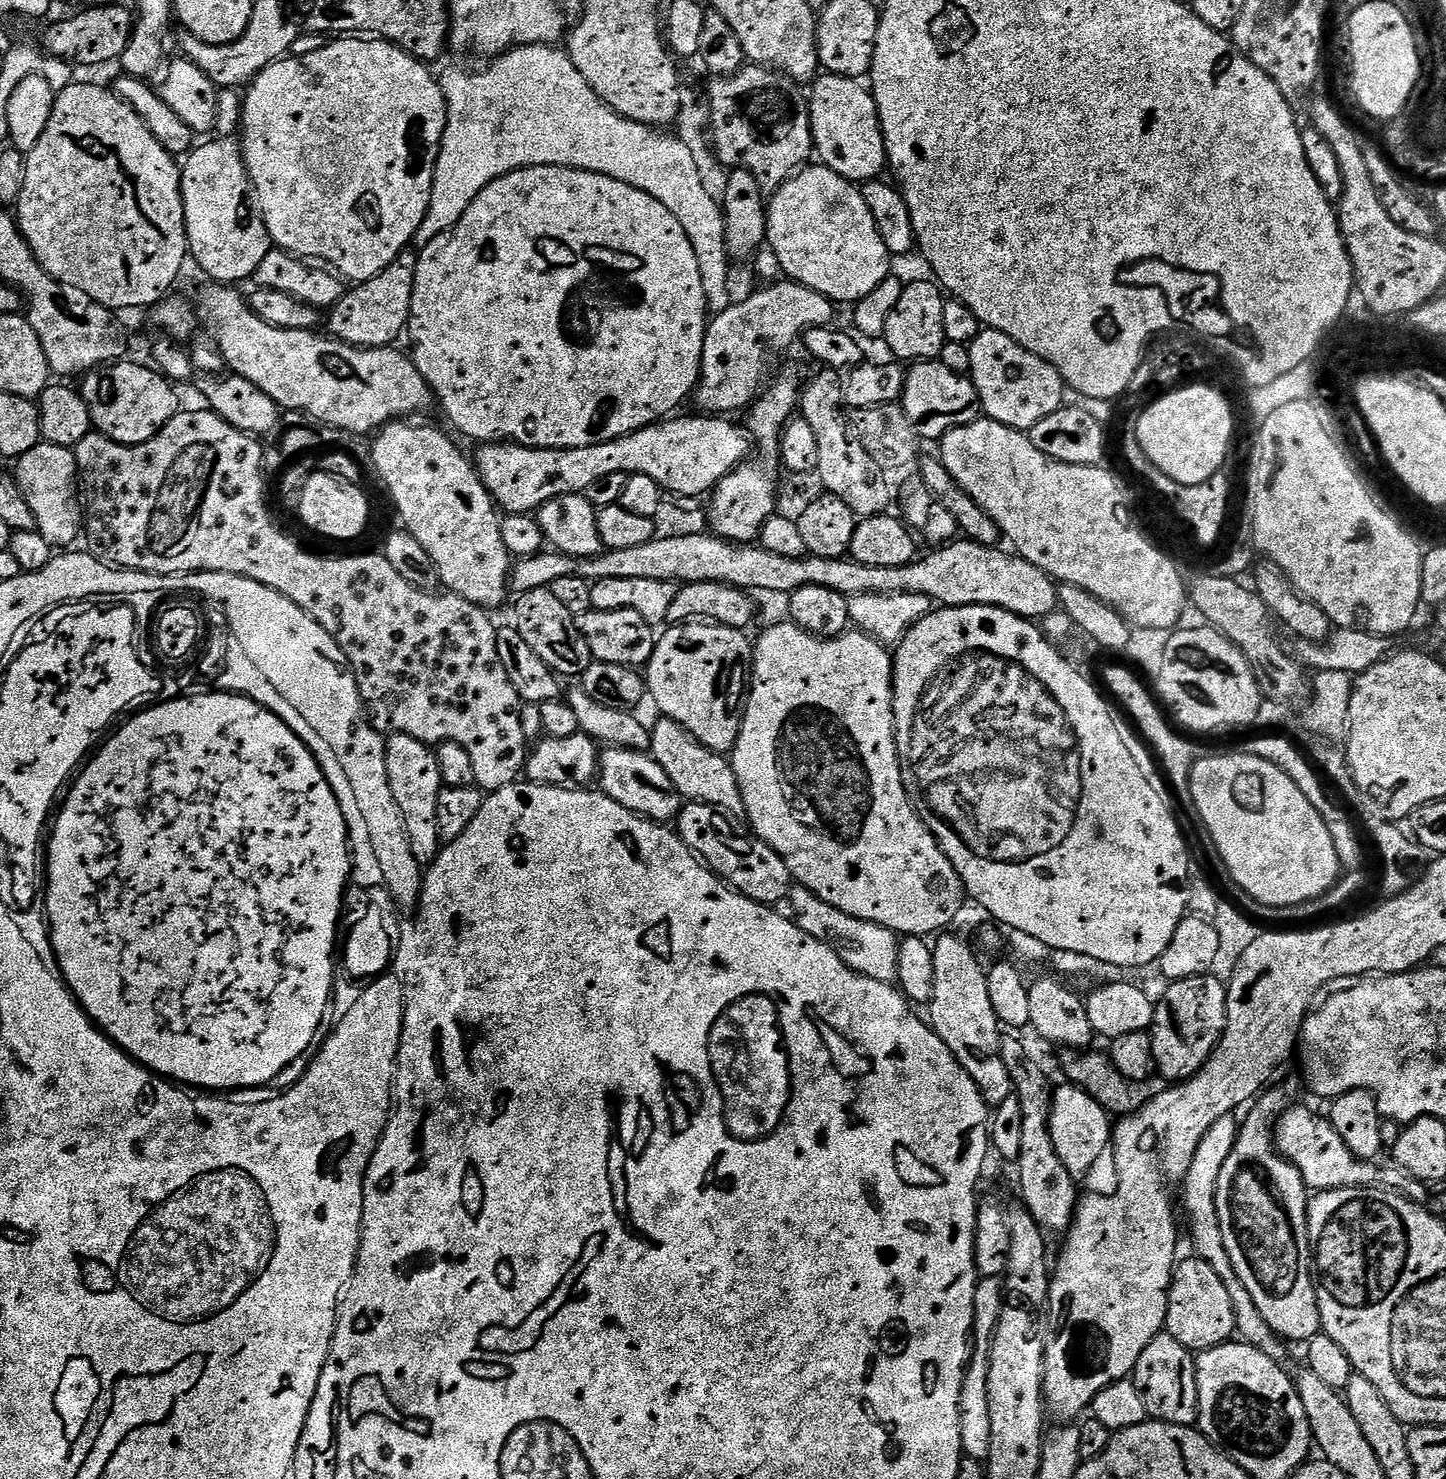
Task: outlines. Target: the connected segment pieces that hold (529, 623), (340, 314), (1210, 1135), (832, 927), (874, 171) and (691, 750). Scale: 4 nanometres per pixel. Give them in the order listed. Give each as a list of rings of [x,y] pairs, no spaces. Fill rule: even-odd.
[[[551,587],[521,592],[516,599],[516,620],[514,627],[518,634],[534,649],[534,654],[546,662],[553,672],[561,678],[567,676],[583,677],[584,672],[594,663],[590,654],[590,646],[586,646],[586,638],[582,638],[582,630],[578,630],[576,617],[554,598]]]
[[[405,250],[374,278],[349,287],[334,307],[327,313],[327,331],[337,340],[352,344],[355,348],[387,348],[405,335],[408,320],[412,316],[414,278],[417,253]]]
[[[1235,1115],[1218,1118],[1206,1130],[1206,1138],[1198,1146],[1198,1154],[1194,1154],[1194,1162],[1190,1162],[1190,1170],[1182,1181],[1184,1188],[1184,1208],[1188,1211],[1188,1224],[1192,1227],[1192,1244],[1195,1255],[1205,1260],[1210,1266],[1214,1266],[1214,1274],[1222,1278],[1226,1286],[1226,1294],[1230,1294],[1230,1302],[1234,1302],[1234,1314],[1236,1315],[1236,1331],[1247,1343],[1253,1344],[1262,1354],[1266,1354],[1271,1360],[1283,1361],[1285,1345],[1281,1337],[1277,1336],[1262,1318],[1258,1306],[1254,1306],[1254,1298],[1250,1298],[1250,1290],[1242,1286],[1234,1266],[1230,1262],[1230,1254],[1226,1254],[1226,1246],[1222,1242],[1222,1226],[1218,1222],[1218,1210],[1216,1209],[1216,1187],[1218,1186],[1218,1174],[1222,1174],[1222,1166],[1226,1158],[1230,1158],[1230,1150],[1234,1150],[1238,1135],[1238,1120]]]
[[[797,884],[789,892],[788,902],[789,905],[792,904],[794,919],[799,927],[811,937],[830,945],[856,972],[862,973],[873,983],[886,984],[888,981],[895,981],[900,941],[897,933],[876,923],[854,918],[837,907],[830,906],[808,888]]]
[[[824,74],[811,85],[812,143],[819,163],[853,182],[867,182],[885,175],[888,151],[876,109],[876,99],[859,79]]]
[[[660,718],[657,721],[657,724],[652,724],[650,728],[650,754],[660,763],[662,770],[666,770],[680,797],[697,804],[712,804],[724,812],[729,812],[734,818],[743,817],[744,803],[731,759],[727,755],[712,752],[706,746],[702,746],[702,742],[698,742],[698,738],[691,736],[678,722],[667,718]]]

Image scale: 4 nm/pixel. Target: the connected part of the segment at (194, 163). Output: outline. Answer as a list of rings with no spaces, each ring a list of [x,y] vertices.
[[[212,140],[209,144],[193,147],[180,168],[180,193],[184,199],[184,225],[188,235],[191,259],[209,276],[209,281],[225,286],[239,285],[239,280],[255,277],[262,258],[272,249],[273,242],[266,230],[264,216],[254,199],[252,180],[244,161],[241,141]]]

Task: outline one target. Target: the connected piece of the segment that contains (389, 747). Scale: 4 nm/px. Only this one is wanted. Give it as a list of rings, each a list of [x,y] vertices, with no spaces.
[[[398,732],[387,737],[384,757],[390,790],[400,811],[402,835],[408,841],[410,854],[414,854],[417,865],[433,864],[442,847],[438,834],[438,794],[445,787],[435,751],[418,742],[418,738]]]

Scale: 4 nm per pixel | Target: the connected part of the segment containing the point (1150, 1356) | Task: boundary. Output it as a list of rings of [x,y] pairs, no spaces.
[[[1167,1334],[1155,1336],[1150,1346],[1142,1350],[1130,1379],[1138,1386],[1138,1394],[1142,1394],[1142,1402],[1146,1402],[1146,1410],[1151,1419],[1161,1420],[1164,1424],[1177,1424],[1183,1428],[1197,1423],[1200,1403],[1196,1356],[1186,1346],[1182,1346],[1178,1338]]]

